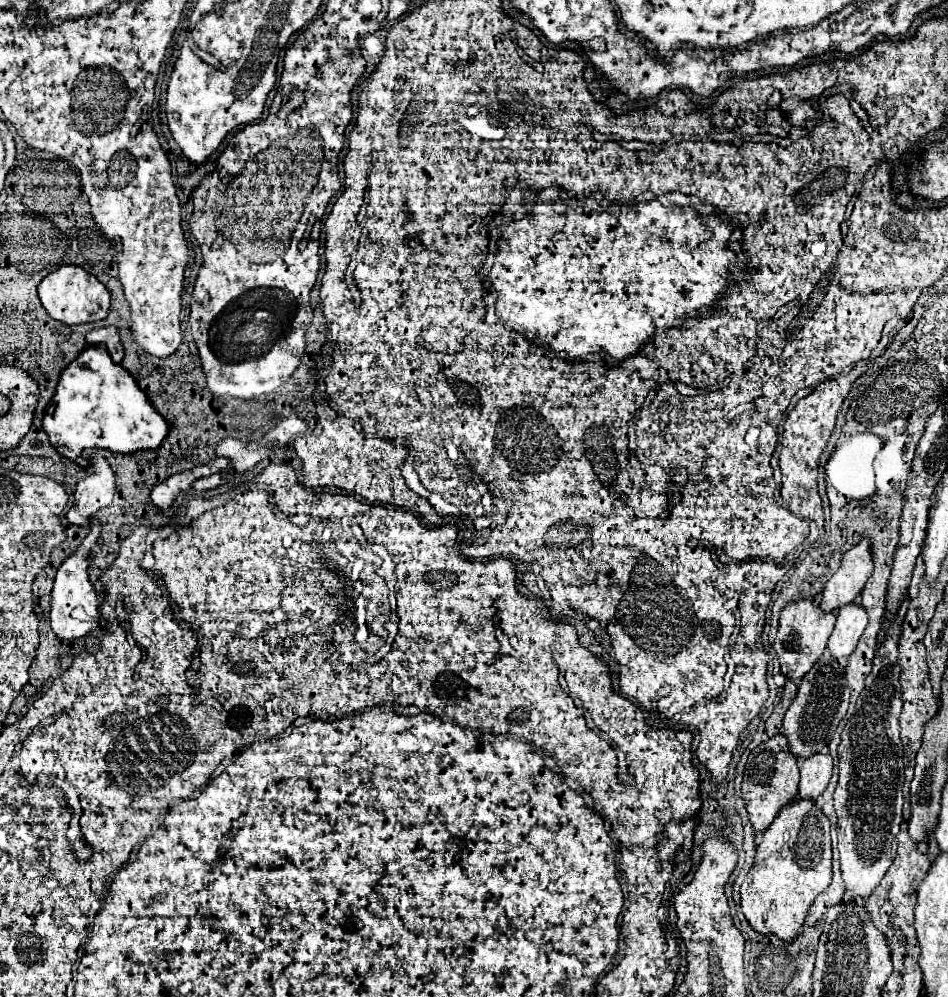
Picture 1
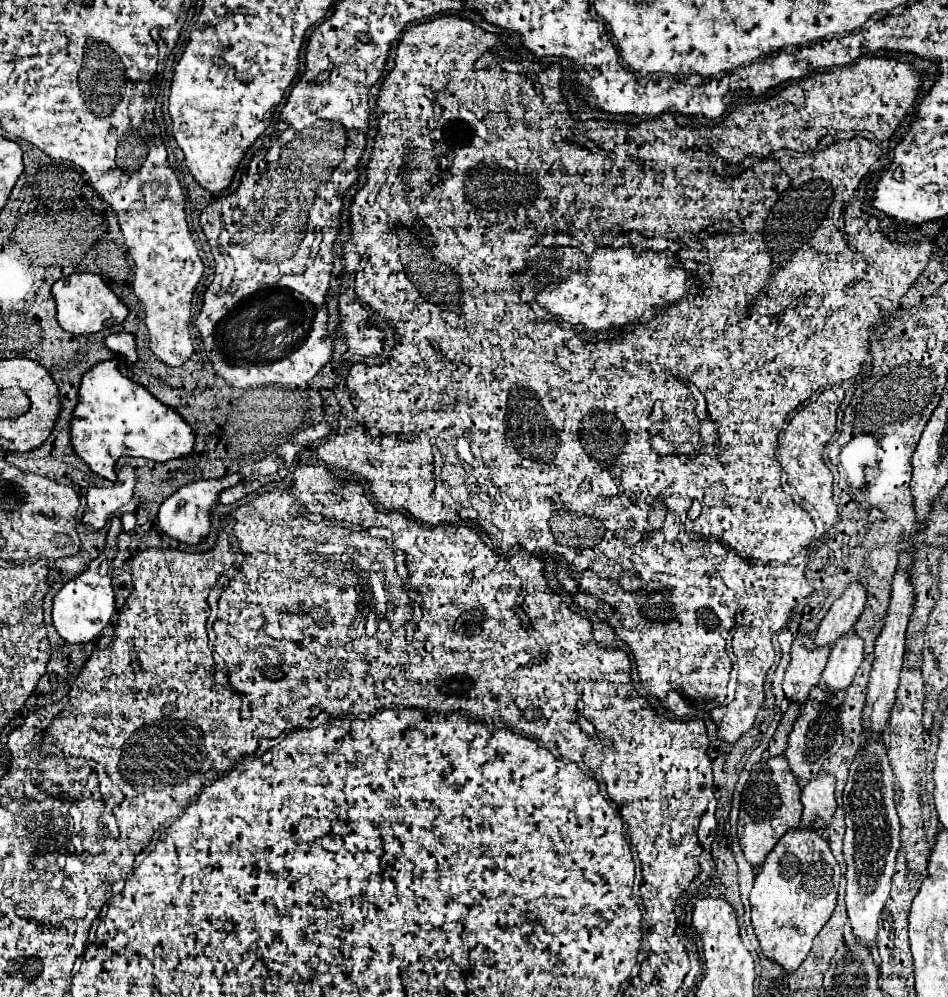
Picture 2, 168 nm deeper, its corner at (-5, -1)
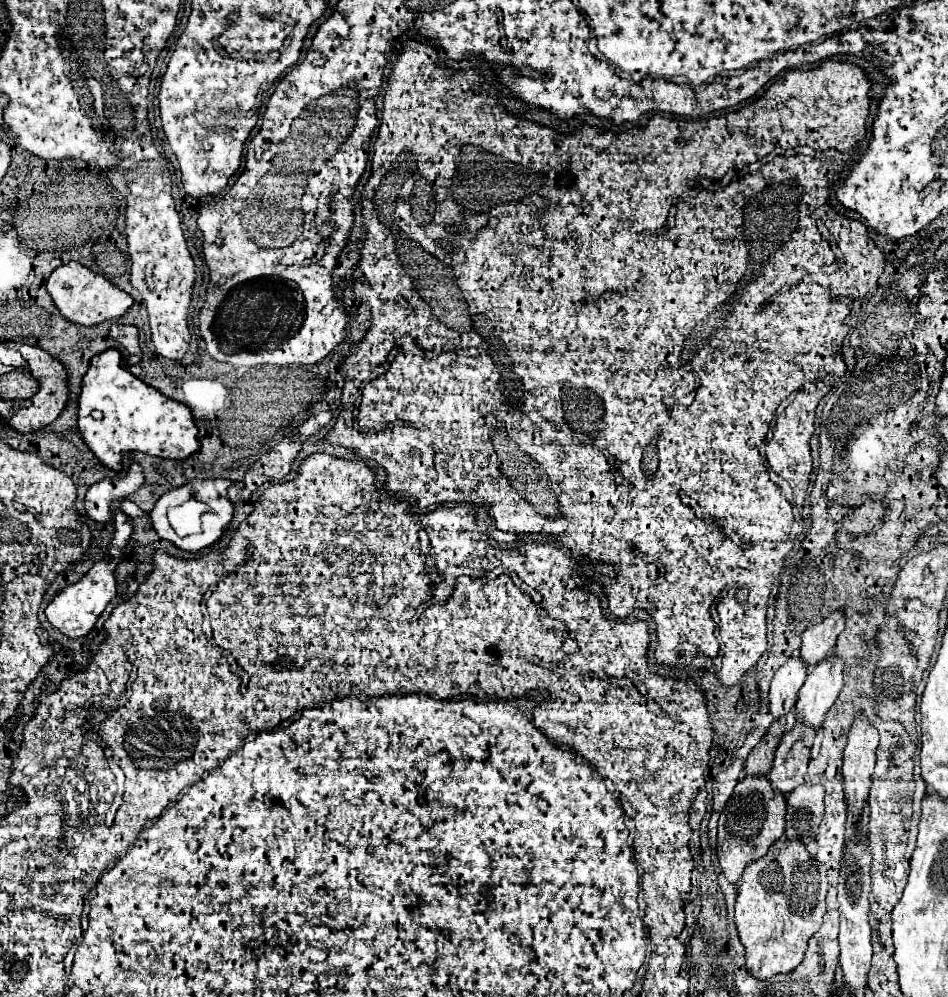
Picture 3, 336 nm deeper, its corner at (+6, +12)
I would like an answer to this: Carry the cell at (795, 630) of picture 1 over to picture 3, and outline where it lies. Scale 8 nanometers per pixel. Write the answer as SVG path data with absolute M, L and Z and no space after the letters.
M798 656L788 658L788 662L774 674L770 684L770 714L774 720L786 716L798 700L798 690L806 680L806 666Z

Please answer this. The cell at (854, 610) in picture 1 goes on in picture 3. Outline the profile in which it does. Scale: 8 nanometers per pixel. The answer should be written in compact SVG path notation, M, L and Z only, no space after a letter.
M830 654L820 666L814 666L800 688L796 702L796 722L808 728L822 728L826 712L836 702L844 682L842 682L844 664L836 654Z

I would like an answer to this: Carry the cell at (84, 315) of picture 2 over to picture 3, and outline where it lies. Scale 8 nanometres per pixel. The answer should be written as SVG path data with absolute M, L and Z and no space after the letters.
M68 262L56 268L46 286L48 286L50 296L54 298L54 304L64 314L64 318L68 318L70 322L82 324L82 326L96 326L104 320L120 318L134 304L130 294L126 294L124 290L114 286L110 280L106 280L100 274L94 274L92 270L88 270L86 266L78 262Z

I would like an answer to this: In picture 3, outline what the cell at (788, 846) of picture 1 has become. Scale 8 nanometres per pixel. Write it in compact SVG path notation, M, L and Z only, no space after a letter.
M778 840L764 858L746 866L738 884L736 930L746 952L746 970L756 980L788 974L800 966L808 940L826 914L826 892L826 868L806 852L802 842Z

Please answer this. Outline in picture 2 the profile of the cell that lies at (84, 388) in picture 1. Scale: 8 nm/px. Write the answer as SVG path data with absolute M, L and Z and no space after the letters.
M107 359L91 367L79 385L77 405L69 423L71 447L89 469L115 481L115 461L121 455L169 461L193 451L193 431L179 413L159 403L143 385L127 379L117 369L117 359Z

